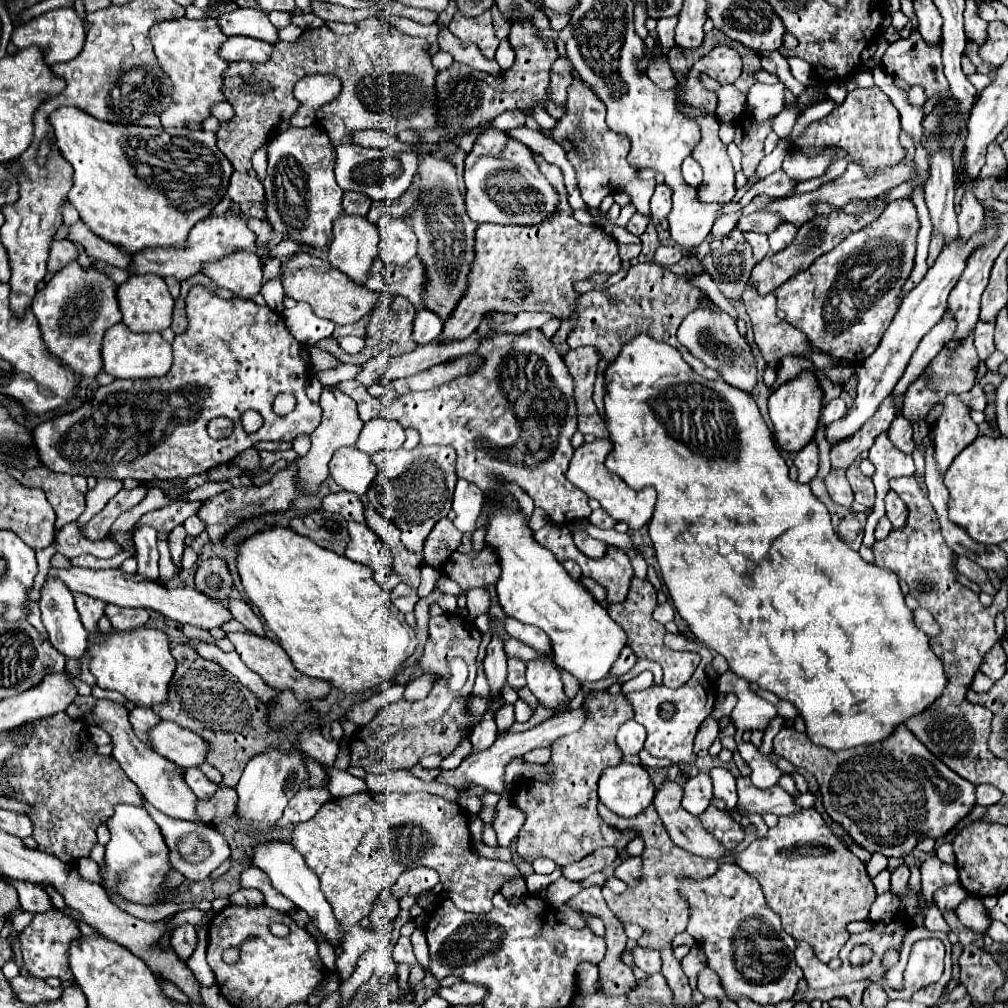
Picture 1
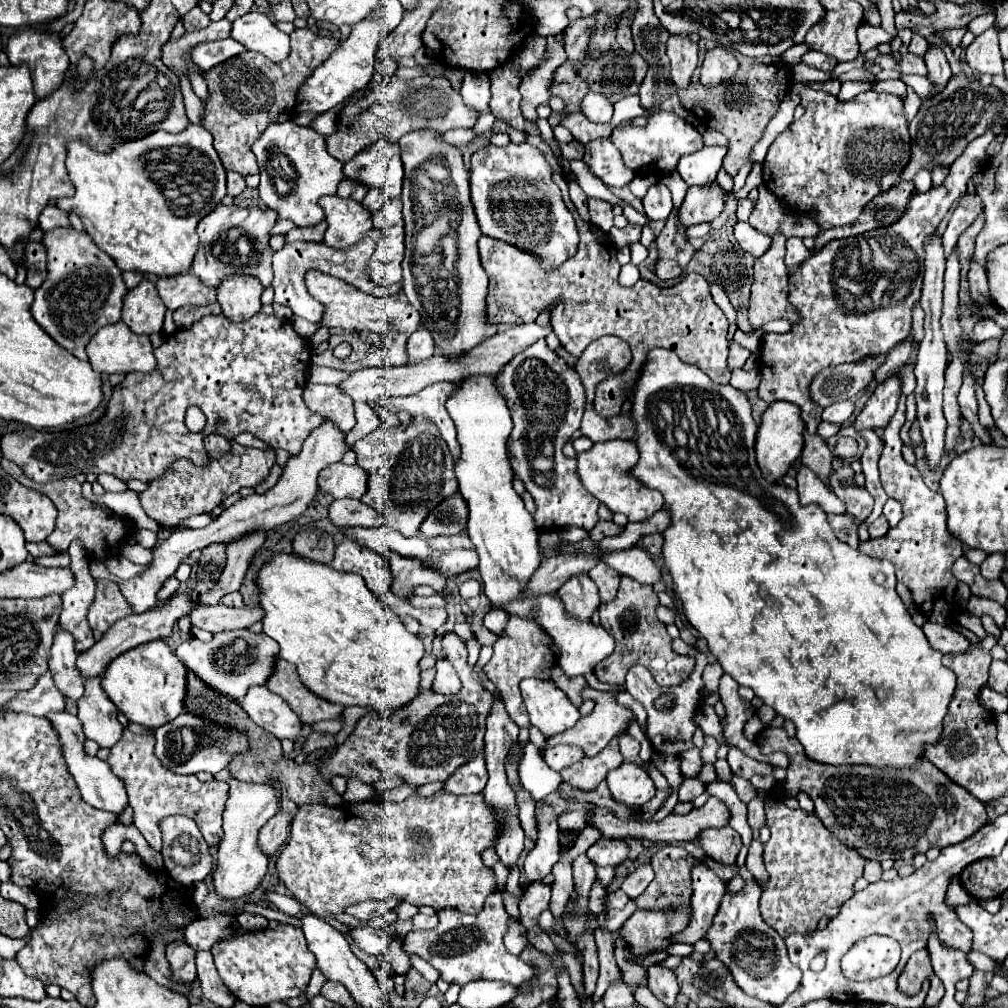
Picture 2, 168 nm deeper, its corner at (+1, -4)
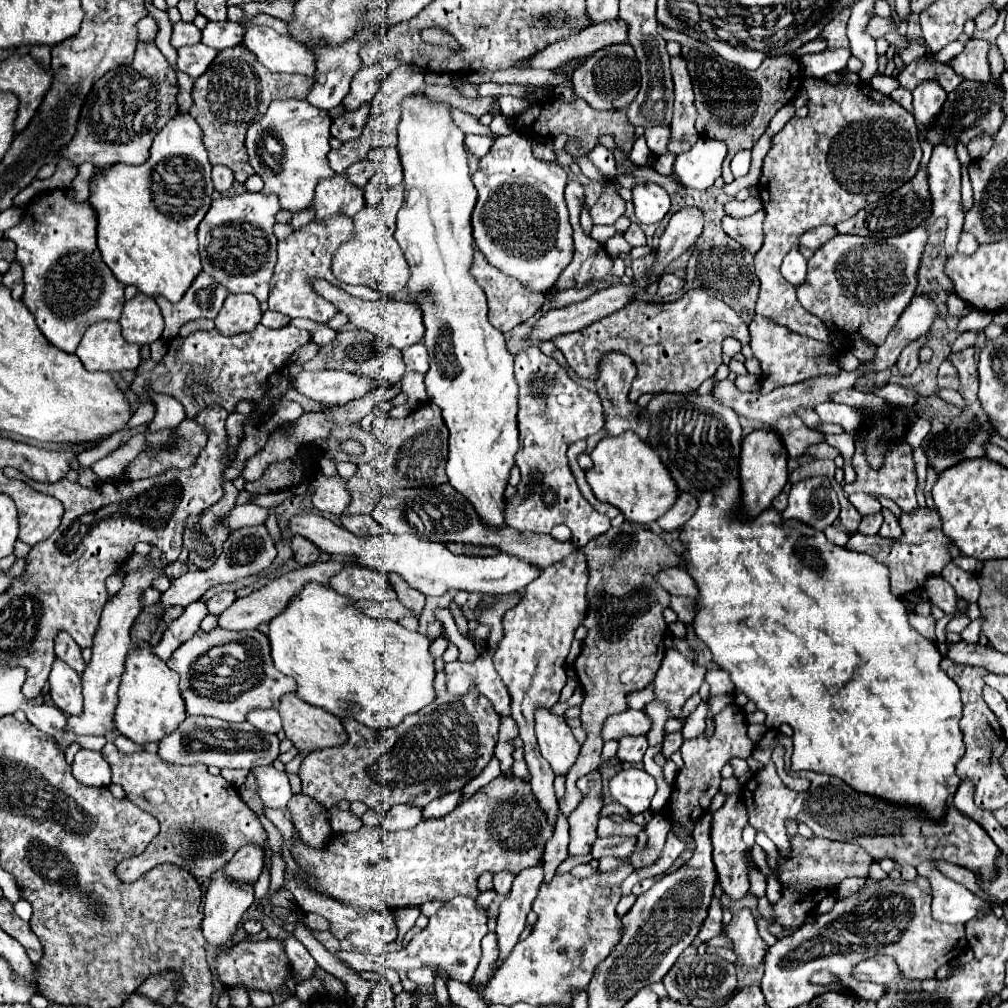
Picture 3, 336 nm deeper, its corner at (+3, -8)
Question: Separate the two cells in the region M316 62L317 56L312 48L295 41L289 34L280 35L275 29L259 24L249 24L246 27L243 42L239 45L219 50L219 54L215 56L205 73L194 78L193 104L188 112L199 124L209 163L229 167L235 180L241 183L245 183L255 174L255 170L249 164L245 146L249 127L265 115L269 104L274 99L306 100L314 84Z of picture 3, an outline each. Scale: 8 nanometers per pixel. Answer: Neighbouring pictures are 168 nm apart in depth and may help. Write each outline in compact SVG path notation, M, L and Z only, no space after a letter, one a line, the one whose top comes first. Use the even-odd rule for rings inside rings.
M249 24L244 30L243 43L256 55L259 64L271 72L315 76L317 56L312 48L289 34L280 35L271 27Z
M242 42L235 47L219 50L205 73L194 78L194 82L193 104L188 113L199 124L209 163L229 167L235 180L245 183L255 174L245 146L249 127L265 115L274 99L306 100L314 77L271 72L259 64L256 55Z

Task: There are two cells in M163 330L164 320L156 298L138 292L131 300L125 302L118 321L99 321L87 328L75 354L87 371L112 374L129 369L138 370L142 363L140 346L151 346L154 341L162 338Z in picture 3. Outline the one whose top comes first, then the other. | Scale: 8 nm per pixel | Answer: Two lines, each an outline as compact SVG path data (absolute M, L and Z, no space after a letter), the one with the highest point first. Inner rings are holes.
M140 292L125 302L118 323L123 338L139 346L151 346L162 338L164 330L164 320L156 298Z
M112 320L99 321L87 328L77 346L77 350L75 350L75 354L83 363L83 367L92 372L101 371L112 374L113 372L122 372L129 369L138 370L142 363L140 346L127 342L121 334L120 323Z

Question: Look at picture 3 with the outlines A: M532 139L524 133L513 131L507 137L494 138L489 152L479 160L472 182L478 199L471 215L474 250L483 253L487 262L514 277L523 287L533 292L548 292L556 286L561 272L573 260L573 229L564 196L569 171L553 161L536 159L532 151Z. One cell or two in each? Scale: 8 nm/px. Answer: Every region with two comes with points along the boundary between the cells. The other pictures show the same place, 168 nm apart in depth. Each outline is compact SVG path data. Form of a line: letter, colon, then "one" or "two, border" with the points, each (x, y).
A: one

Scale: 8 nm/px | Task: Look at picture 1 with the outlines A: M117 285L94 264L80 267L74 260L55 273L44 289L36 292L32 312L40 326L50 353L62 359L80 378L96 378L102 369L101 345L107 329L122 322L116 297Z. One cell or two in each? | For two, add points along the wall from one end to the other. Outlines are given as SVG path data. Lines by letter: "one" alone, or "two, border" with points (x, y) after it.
A: one

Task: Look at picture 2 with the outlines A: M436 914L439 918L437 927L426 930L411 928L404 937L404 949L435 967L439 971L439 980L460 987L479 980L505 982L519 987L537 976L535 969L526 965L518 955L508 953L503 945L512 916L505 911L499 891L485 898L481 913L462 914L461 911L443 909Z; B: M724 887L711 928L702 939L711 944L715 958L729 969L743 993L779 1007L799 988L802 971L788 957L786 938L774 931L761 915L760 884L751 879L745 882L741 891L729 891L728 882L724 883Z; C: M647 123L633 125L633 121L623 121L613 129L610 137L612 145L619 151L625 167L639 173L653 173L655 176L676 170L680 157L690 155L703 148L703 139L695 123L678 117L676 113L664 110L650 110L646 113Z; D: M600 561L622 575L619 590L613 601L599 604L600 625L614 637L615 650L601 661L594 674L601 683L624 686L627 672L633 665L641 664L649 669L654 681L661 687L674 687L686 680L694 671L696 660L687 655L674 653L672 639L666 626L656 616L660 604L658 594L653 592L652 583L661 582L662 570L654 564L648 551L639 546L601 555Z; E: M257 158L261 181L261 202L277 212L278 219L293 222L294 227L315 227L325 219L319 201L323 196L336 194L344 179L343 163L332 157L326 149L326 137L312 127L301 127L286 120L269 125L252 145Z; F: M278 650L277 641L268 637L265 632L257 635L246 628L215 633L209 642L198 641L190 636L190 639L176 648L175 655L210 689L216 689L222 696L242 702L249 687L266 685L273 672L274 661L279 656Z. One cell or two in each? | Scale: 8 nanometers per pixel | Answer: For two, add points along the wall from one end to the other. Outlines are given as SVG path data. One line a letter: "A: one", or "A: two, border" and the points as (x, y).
A: one
B: one
C: one
D: two, border (622, 576), (626, 575), (641, 583), (651, 584)
E: one
F: one

